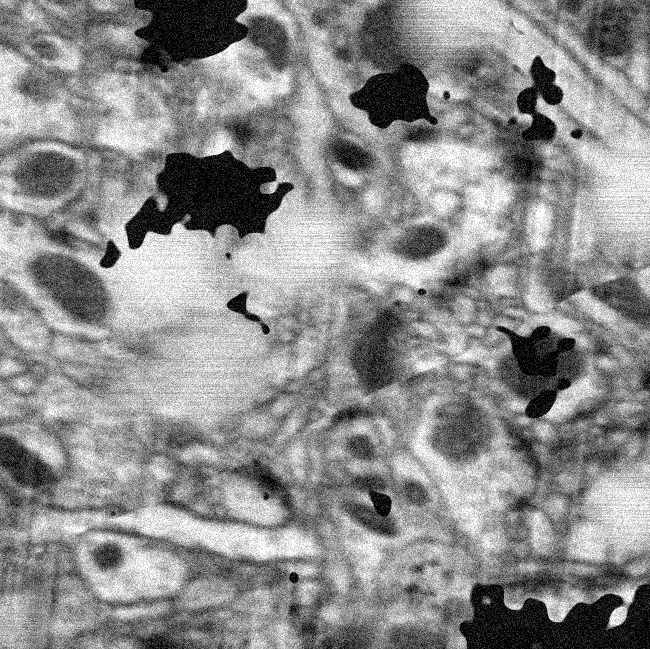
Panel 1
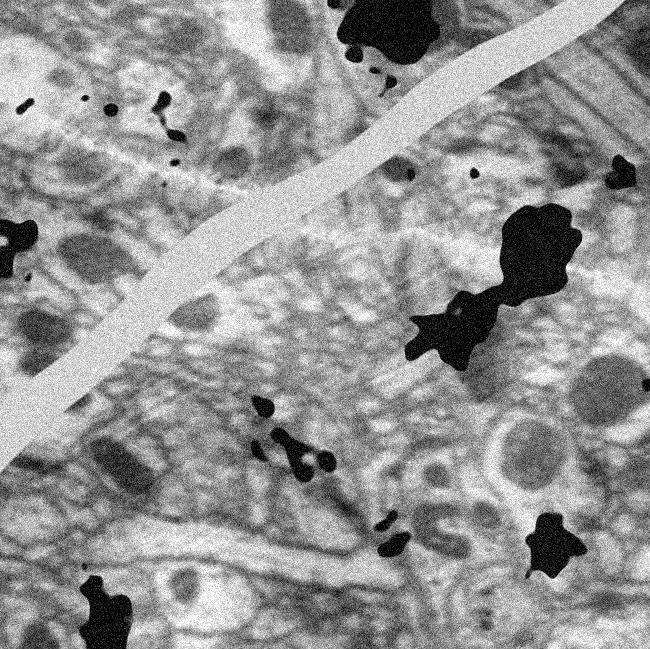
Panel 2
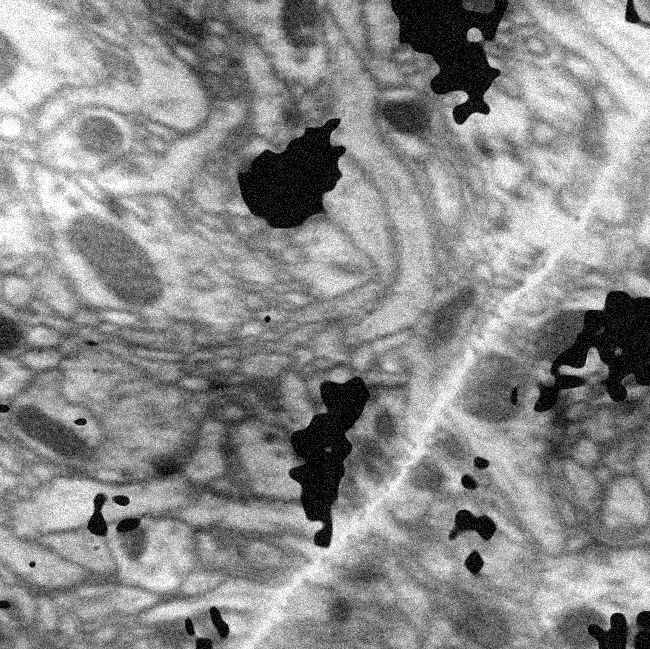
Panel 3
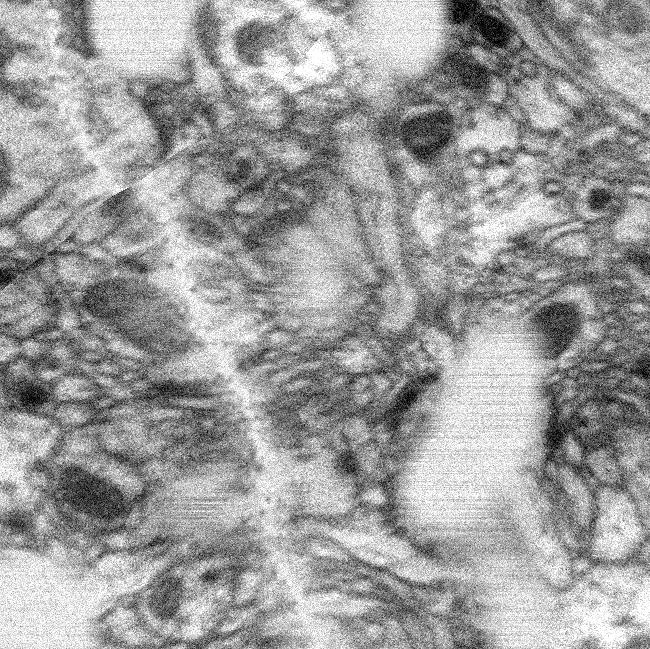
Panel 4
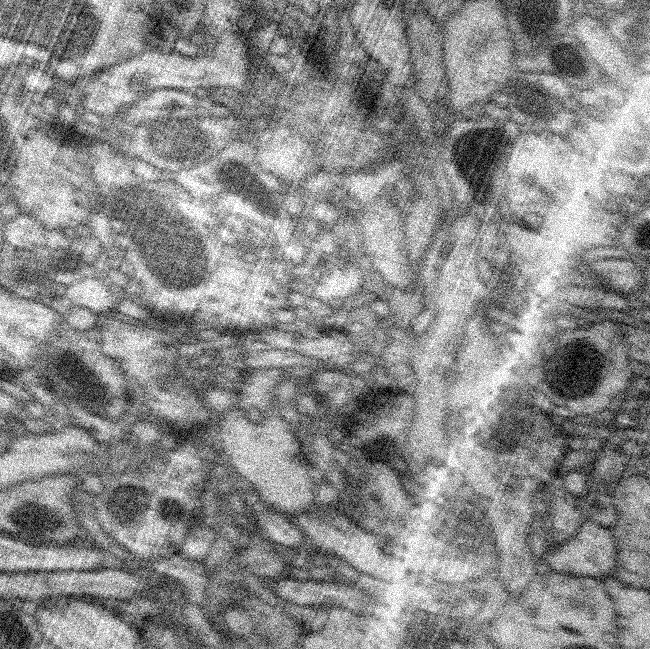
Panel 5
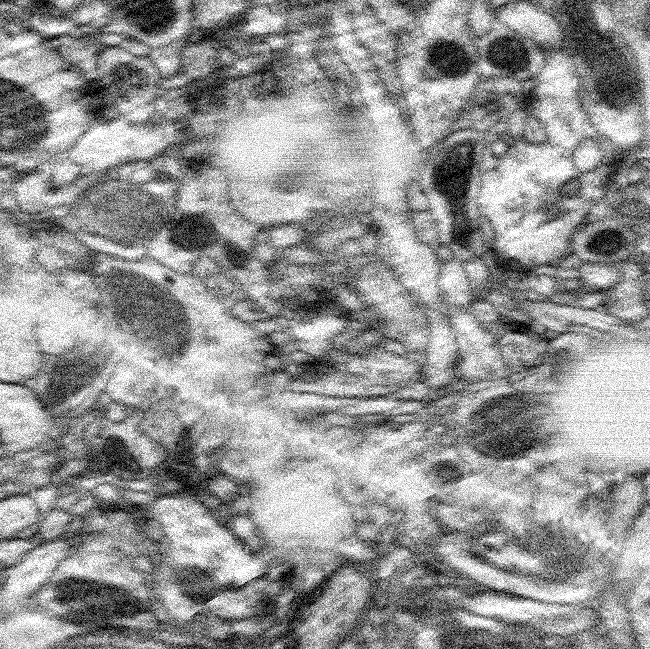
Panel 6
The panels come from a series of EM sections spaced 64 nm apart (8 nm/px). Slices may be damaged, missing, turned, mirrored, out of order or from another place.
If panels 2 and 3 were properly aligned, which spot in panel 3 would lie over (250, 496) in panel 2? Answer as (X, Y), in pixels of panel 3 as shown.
(204, 451)

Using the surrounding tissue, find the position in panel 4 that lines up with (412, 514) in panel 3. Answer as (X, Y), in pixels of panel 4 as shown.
(425, 544)

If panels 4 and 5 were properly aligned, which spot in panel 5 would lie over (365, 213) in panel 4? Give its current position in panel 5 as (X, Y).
(409, 213)

